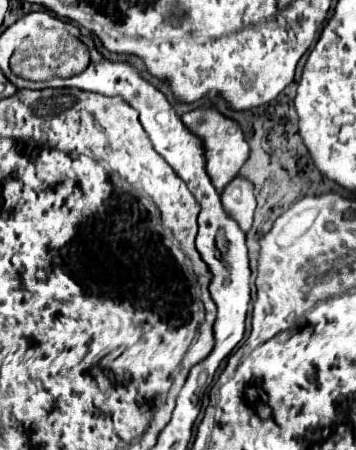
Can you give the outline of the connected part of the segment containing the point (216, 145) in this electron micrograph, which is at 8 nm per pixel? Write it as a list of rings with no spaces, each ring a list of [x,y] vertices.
[[[199,107],[199,109],[193,109],[193,111],[185,113],[181,119],[183,119],[183,123],[197,137],[201,137],[201,141],[205,145],[207,173],[209,173],[213,185],[217,187],[217,191],[223,191],[223,187],[239,173],[241,165],[249,157],[249,145],[247,145],[247,141],[243,137],[243,131],[239,127],[239,123],[233,121],[233,119],[229,119],[229,117],[225,117],[215,107]]]

